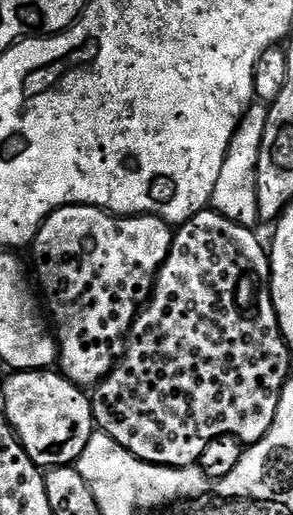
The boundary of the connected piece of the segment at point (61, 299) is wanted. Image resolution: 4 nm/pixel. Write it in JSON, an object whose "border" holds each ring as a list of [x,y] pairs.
{"border":[[[88,205],[58,207],[42,223],[32,244],[32,275],[40,288],[45,310],[54,314],[52,331],[58,340],[57,366],[77,387],[95,388],[118,366],[134,319],[150,302],[155,276],[172,249],[174,235],[175,228],[155,215],[112,215]]]}

